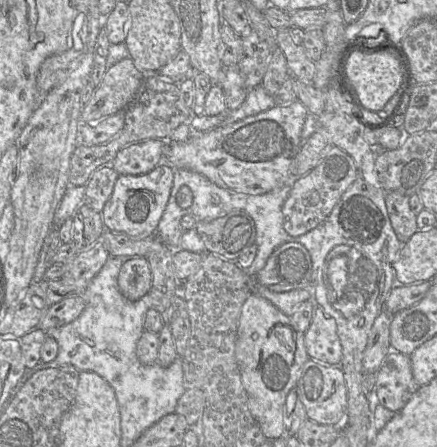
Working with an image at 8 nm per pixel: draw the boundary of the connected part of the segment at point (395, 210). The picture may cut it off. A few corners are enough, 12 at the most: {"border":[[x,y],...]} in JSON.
{"border":[[386,192],[385,203],[397,238],[406,243],[418,231],[409,196]]}

